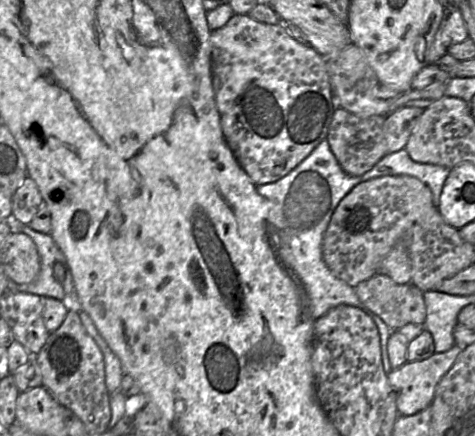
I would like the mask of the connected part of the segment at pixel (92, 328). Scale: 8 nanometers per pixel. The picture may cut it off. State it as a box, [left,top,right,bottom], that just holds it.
[79,311,123,394]

